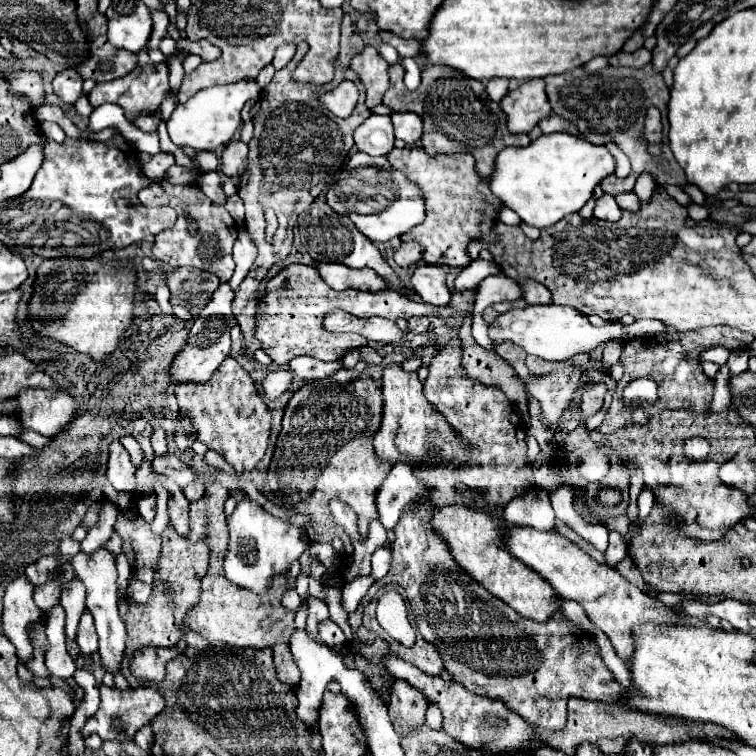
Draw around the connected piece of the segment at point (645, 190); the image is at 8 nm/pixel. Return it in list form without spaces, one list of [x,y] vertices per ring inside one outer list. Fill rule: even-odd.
[[[644,174],[644,176],[638,178],[638,182],[636,182],[636,186],[634,186],[634,192],[638,194],[638,198],[640,198],[642,202],[648,202],[648,200],[652,198],[654,188],[656,188],[656,184],[654,184],[652,176],[650,176],[650,174],[648,174],[648,176]]]

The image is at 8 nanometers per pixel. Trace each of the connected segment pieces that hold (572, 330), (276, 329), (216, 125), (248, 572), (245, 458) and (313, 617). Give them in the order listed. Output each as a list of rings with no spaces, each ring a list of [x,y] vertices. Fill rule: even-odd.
[[[526,306],[524,310],[510,310],[506,314],[500,314],[492,324],[490,324],[490,338],[498,344],[502,340],[512,340],[514,344],[522,346],[526,354],[538,356],[542,360],[550,362],[566,362],[568,358],[588,352],[592,354],[596,346],[608,342],[608,340],[626,340],[634,336],[654,336],[664,332],[664,324],[660,320],[634,320],[630,326],[622,326],[620,320],[616,322],[606,322],[604,326],[596,328],[588,322],[584,314],[570,306]]]
[[[294,266],[272,278],[266,286],[266,294],[260,302],[260,316],[256,322],[256,338],[262,342],[262,350],[280,366],[296,356],[312,356],[318,360],[340,360],[350,348],[367,346],[368,340],[354,333],[332,333],[320,328],[322,314],[328,310],[346,310],[354,316],[382,316],[388,320],[420,316],[420,304],[404,298],[396,290],[384,290],[378,294],[360,290],[332,290],[320,274],[314,272],[294,272],[294,270],[314,270],[310,266]]]
[[[240,80],[226,86],[204,88],[196,92],[188,102],[176,106],[172,116],[166,120],[168,134],[176,146],[188,146],[194,150],[216,150],[218,146],[228,144],[236,136],[236,130],[242,124],[242,106],[258,96],[260,86],[254,80]]]
[[[252,500],[236,504],[236,510],[228,518],[228,528],[230,528],[230,544],[228,554],[224,558],[226,578],[256,594],[266,592],[272,582],[272,576],[286,572],[288,566],[296,558],[300,558],[310,544],[310,538],[302,528],[272,516],[258,502]]]
[[[226,358],[206,382],[176,384],[176,398],[180,412],[192,420],[200,442],[222,454],[238,474],[254,470],[268,448],[270,412],[260,398],[254,380],[234,358]]]
[[[308,596],[306,598],[306,602],[308,602],[308,632],[310,634],[318,634],[318,624],[322,622],[322,620],[328,620],[328,606],[322,602],[322,600],[318,600],[318,598],[312,598],[312,596]]]

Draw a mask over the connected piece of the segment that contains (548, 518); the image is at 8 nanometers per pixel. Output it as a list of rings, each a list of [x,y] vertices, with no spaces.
[[[534,488],[524,498],[520,496],[512,500],[512,504],[504,508],[504,520],[516,526],[532,526],[536,530],[554,532],[554,510],[542,488]]]

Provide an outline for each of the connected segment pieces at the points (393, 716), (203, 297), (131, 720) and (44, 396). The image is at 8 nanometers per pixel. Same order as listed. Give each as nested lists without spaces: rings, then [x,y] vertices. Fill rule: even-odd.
[[[406,680],[394,682],[388,714],[400,736],[406,736],[408,732],[424,724],[426,708],[428,708],[428,700],[422,692],[412,688]]]
[[[176,268],[166,272],[166,282],[170,288],[170,304],[186,304],[192,298],[206,302],[218,290],[220,280],[210,272],[198,268]]]
[[[100,686],[100,696],[102,696],[102,702],[100,702],[100,708],[98,712],[86,722],[84,730],[82,730],[82,736],[90,736],[90,734],[98,734],[102,740],[118,740],[118,741],[132,741],[136,732],[150,724],[162,710],[164,710],[164,698],[160,696],[160,692],[154,688],[154,686],[140,686],[140,688],[128,688],[128,690],[118,690],[116,686]],[[120,718],[124,722],[124,728],[122,730],[112,730],[112,722]]]
[[[40,388],[22,390],[16,402],[22,426],[48,438],[56,438],[60,432],[68,430],[80,410],[80,404],[70,394]]]

